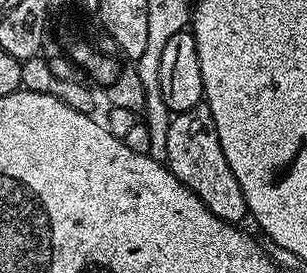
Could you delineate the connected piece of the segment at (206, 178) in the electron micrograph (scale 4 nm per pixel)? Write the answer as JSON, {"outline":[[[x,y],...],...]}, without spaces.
{"outline":[[[205,103],[171,116],[167,157],[164,164],[172,171],[172,175],[176,175],[176,179],[180,179],[180,183],[184,183],[184,187],[188,187],[188,191],[197,195],[200,203],[204,203],[204,207],[208,207],[212,215],[231,223],[242,223],[242,220],[247,220],[248,210],[244,191],[240,191],[240,183],[236,183],[236,175],[232,175],[232,167],[228,167],[228,159],[224,159],[224,151],[220,147],[220,135],[216,135],[216,123],[212,123],[212,111],[208,111]]]}

